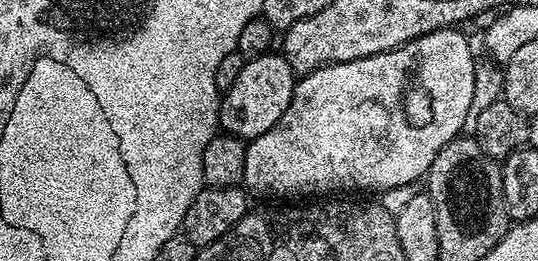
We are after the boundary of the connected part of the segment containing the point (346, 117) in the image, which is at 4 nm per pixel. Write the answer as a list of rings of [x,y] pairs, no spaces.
[[[458,28],[438,29],[429,35],[421,35],[421,39],[406,41],[399,49],[391,49],[387,53],[369,55],[365,59],[353,59],[349,63],[333,63],[321,67],[312,73],[302,74],[296,80],[293,99],[289,107],[285,107],[285,115],[265,131],[265,135],[255,137],[247,147],[245,155],[245,175],[243,185],[252,194],[259,197],[287,197],[283,199],[315,199],[320,195],[335,195],[338,189],[375,189],[382,191],[415,185],[426,178],[433,159],[450,143],[453,138],[464,132],[465,115],[469,115],[469,107],[473,103],[473,83],[475,82],[475,66],[477,58],[471,50],[469,37]]]

